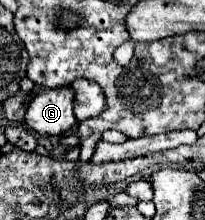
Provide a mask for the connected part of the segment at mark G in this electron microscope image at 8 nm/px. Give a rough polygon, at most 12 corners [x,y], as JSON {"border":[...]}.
{"border":[[71,88],[39,92],[25,124],[61,136],[77,124]]}

